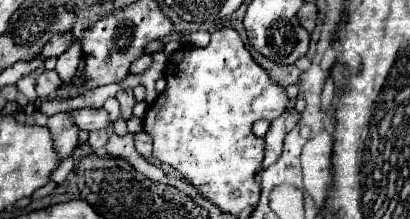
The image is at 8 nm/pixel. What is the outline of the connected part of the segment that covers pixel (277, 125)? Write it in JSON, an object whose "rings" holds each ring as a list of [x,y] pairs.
{"rings":[[[289,101],[283,115],[271,123],[271,129],[265,137],[265,159],[263,159],[263,165],[261,165],[263,169],[273,165],[281,157],[283,139],[285,139],[285,119],[287,119],[288,111],[293,109],[294,106],[295,102]]]}

